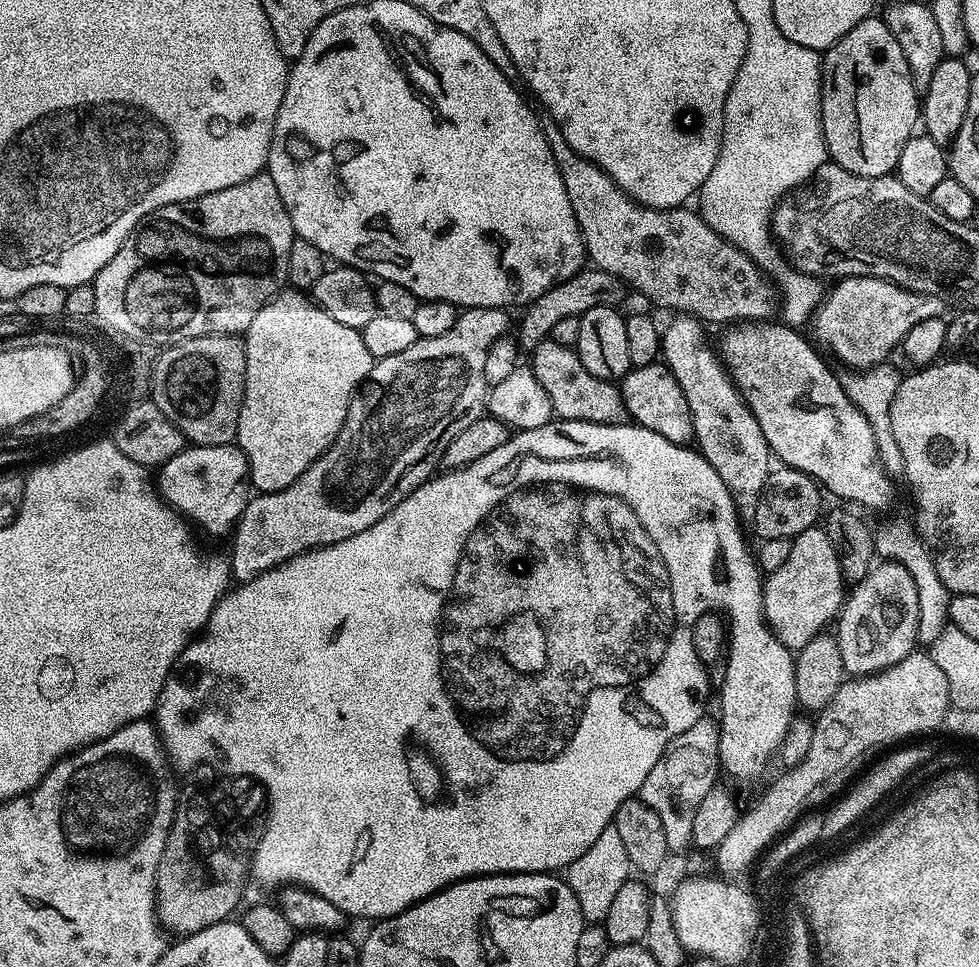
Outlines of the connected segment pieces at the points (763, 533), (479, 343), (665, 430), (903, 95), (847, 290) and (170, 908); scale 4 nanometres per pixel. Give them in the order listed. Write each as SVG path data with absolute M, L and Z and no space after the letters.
M783 466L769 472L768 481L758 498L756 513L750 517L750 524L764 540L791 541L792 537L802 534L802 530L810 530L821 523L825 511L825 493L812 477L802 470L794 470Z
M470 308L461 311L458 322L454 322L454 327L447 334L442 334L439 338L419 337L414 342L414 346L409 346L407 350L402 350L398 354L390 354L390 358L375 361L368 379L364 381L362 387L352 398L352 405L348 407L346 422L338 434L338 438L312 463L306 470L306 474L302 474L293 484L286 486L280 492L261 492L249 499L248 505L242 510L240 519L237 520L236 527L230 536L232 539L231 575L235 579L237 576L240 582L253 580L256 576L261 576L264 572L271 571L272 568L278 568L304 553L325 548L328 544L346 542L346 538L354 538L354 534L362 534L362 530L374 526L374 522L378 522L383 516L390 514L390 510L394 510L398 506L398 502L402 502L416 487L429 479L437 471L440 455L444 453L446 446L450 446L450 438L454 438L454 434L466 430L466 426L470 426L470 422L474 422L479 416L485 415L490 387L486 382L486 354L490 354L490 346L494 346L494 342L498 342L498 338L509 331L508 316L509 313L503 308Z
M657 362L633 368L618 384L620 396L629 417L640 427L654 430L654 434L662 434L675 444L687 445L693 439L690 406L686 403L686 394L682 394L682 386L678 386L678 378L668 369L667 364Z
M873 14L858 22L854 30L847 32L837 44L823 53L820 101L822 130L831 163L859 176L895 173L898 158L902 158L902 146L917 135L922 120L922 96L914 86L910 66L906 66L906 54L902 54L894 34L890 34L890 26L886 26L879 15Z
M845 276L837 279L833 284L836 285L827 289L819 308L811 317L810 325L812 324L813 330L816 331L815 339L817 341L820 339L826 347L832 348L833 354L845 364L843 367L848 370L865 370L885 363L890 357L888 355L899 349L904 334L914 326L918 326L918 322L926 322L926 318L945 315L946 304L941 297L911 292L908 288L900 288L888 280L879 280L873 276Z
M250 776L220 778L209 788L181 787L176 801L176 817L166 838L166 850L156 875L156 902L159 919L171 932L189 934L206 930L227 921L236 907L241 907L244 887L252 872L252 859L260 844L260 833L266 827L266 793L260 781Z

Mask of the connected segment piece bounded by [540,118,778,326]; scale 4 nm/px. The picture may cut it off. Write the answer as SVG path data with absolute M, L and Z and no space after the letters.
M550 118L541 119L540 125L546 134L546 142L550 142L550 150L554 154L554 162L558 162L558 174L562 174L562 182L566 185L566 194L570 194L570 206L574 206L574 218L580 227L580 237L584 239L584 251L587 259L591 261L597 268L601 268L604 272L609 272L624 281L633 289L636 288L648 300L653 300L656 304L661 304L664 308L673 308L671 311L676 314L689 314L695 316L702 322L712 324L731 325L733 322L768 322L773 319L772 316L778 312L778 288L770 279L770 276L764 269L758 267L755 262L747 256L742 250L738 250L738 246L731 244L729 240L723 240L711 226L704 221L699 211L693 210L691 207L681 206L678 208L648 208L644 204L640 204L637 200L627 196L618 185L616 185L607 174L602 171L594 162L590 162L582 154L578 154L570 146L570 142L566 142L566 138L562 138L562 130L558 130L556 123Z

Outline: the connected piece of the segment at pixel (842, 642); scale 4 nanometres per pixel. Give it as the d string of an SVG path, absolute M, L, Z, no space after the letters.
M900 564L880 565L853 585L854 590L849 591L836 620L838 628L834 635L839 642L843 668L854 678L873 676L902 662L918 644L919 608L914 579Z

